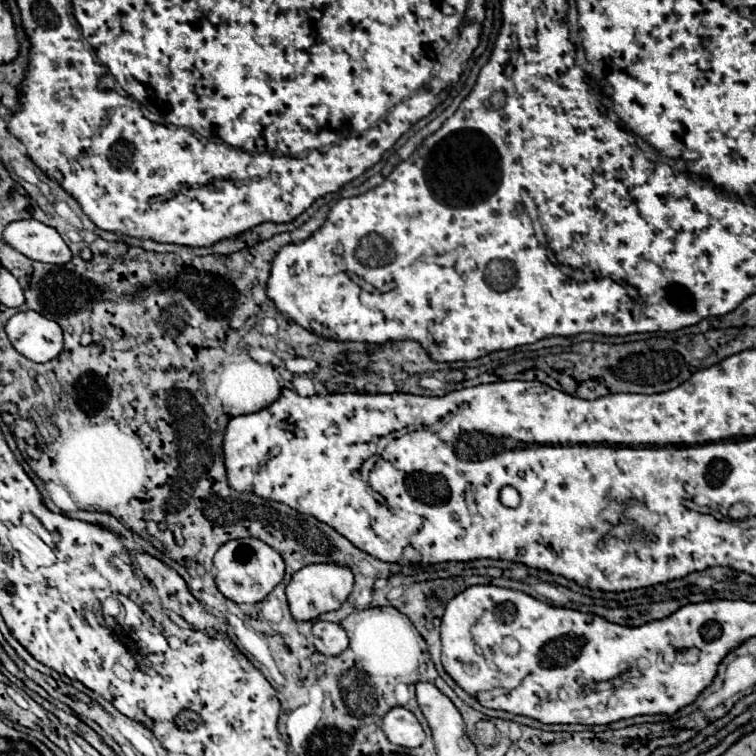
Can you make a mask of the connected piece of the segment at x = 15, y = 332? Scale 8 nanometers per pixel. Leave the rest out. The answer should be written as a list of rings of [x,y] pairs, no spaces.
[[[33,310],[17,312],[5,330],[13,348],[33,362],[49,362],[63,350],[59,324]]]

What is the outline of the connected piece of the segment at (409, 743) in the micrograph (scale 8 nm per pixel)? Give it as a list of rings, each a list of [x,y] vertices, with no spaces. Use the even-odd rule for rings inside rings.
[[[395,706],[383,718],[383,732],[389,742],[405,748],[417,748],[425,740],[425,732],[415,714],[403,706]]]

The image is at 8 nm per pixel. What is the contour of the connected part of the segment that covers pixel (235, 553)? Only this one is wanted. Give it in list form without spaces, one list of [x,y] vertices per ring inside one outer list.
[[[237,538],[225,542],[215,558],[215,582],[225,598],[237,604],[257,604],[261,602],[285,576],[285,562],[277,550],[259,538]]]

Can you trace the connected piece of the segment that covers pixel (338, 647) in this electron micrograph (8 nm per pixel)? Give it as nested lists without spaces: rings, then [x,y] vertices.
[[[319,620],[313,624],[313,644],[321,654],[337,656],[347,648],[349,638],[347,632],[341,628],[341,624]]]

